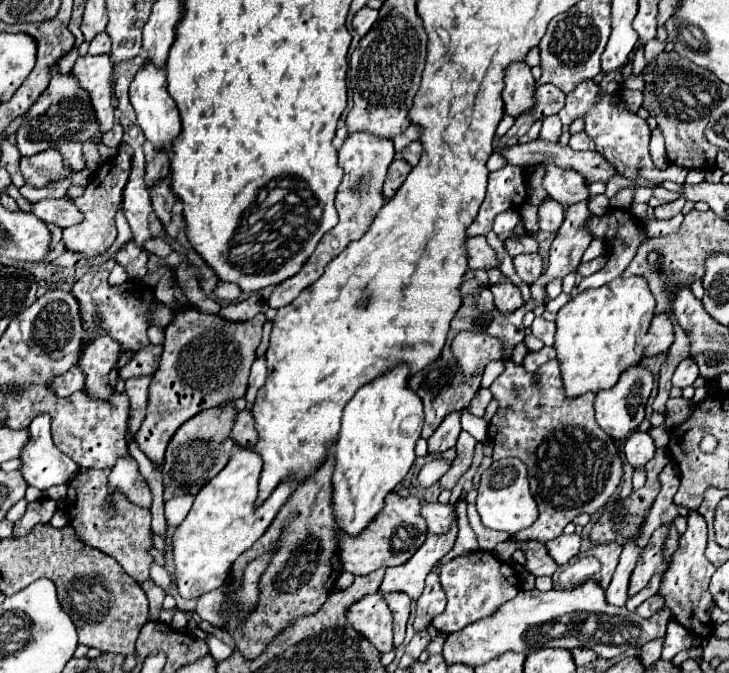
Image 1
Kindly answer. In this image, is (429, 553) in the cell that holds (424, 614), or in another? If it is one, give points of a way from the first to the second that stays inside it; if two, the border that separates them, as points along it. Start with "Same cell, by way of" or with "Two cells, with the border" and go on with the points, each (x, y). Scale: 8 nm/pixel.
Two cells, with the border (417, 601), (418, 598), (420, 598), (420, 596), (422, 595), (422, 592), (424, 591), (426, 576), (433, 569)

